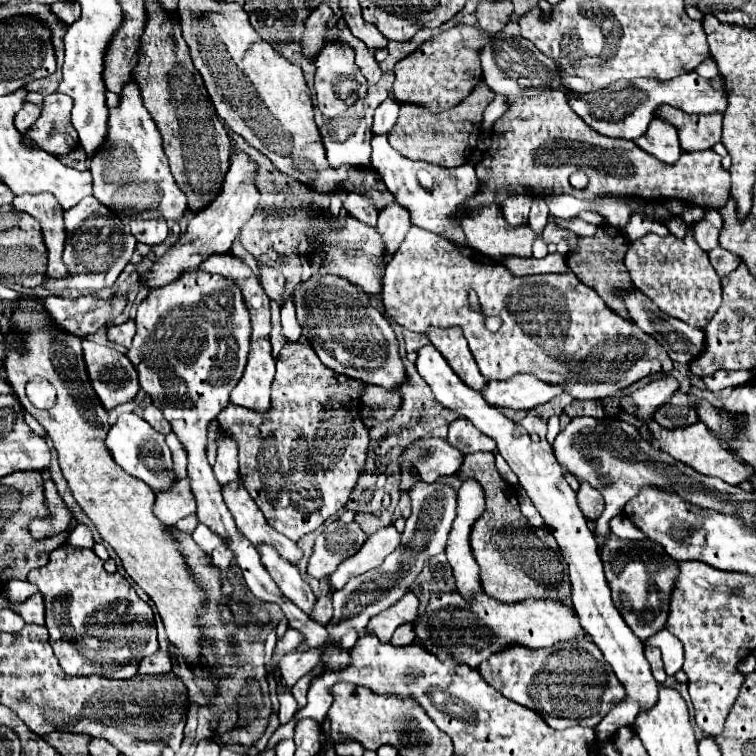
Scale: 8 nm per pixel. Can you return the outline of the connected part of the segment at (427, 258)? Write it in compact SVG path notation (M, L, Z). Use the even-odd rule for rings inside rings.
M412 226L404 238L404 242L400 244L400 250L394 254L394 258L388 262L386 266L386 272L384 272L384 278L382 278L382 298L384 298L384 310L388 316L392 316L400 326L412 330L414 334L428 334L428 328L430 326L436 326L436 328L452 328L452 326L460 326L462 332L464 332L464 338L468 340L468 346L470 346L470 352L474 354L474 360L482 372L484 378L488 380L506 380L514 374L522 374L522 372L528 372L528 374L534 374L536 378L548 382L548 384L558 384L562 386L572 398L586 398L586 400L602 400L606 396L612 396L614 392L650 376L650 374L668 374L672 370L672 360L668 356L668 352L662 348L662 346L634 346L632 338L634 338L634 332L630 332L630 346L628 346L628 322L624 318L620 318L618 314L614 314L604 302L602 298L588 286L584 286L570 270L564 272L564 274L540 274L540 276L512 276L502 264L498 264L496 260L490 260L488 256L468 248L468 246L448 246L450 242L446 242L444 238L436 238L436 234L428 232L428 230L420 230L416 226ZM474 290L478 294L478 304L480 304L480 310L474 310L468 302L468 292ZM488 316L500 316L504 320L502 328L498 332L490 332L484 324L484 320Z

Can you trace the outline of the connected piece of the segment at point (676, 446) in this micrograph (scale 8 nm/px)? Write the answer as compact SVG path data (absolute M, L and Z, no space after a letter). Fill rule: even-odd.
M652 420L648 424L648 430L654 434L656 442L658 442L658 448L668 452L672 458L684 462L686 466L692 466L696 468L696 472L700 474L706 474L706 476L714 476L714 478L720 478L732 486L738 486L740 482L748 480L752 476L752 468L746 464L746 462L740 462L740 458L736 458L730 450L726 450L718 438L712 434L712 430L708 430L708 426L704 422L696 422L688 428L676 428L676 430L664 430L660 426L656 426L656 422Z

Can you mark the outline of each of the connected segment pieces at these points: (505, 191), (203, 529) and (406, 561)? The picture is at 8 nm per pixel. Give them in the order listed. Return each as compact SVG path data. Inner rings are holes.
M559 91L532 97L506 96L506 104L508 112L504 112L493 125L491 147L476 164L476 174L482 188L466 202L466 210L478 202L502 204L508 196L532 196L532 190L538 198L556 194L572 194L582 200L602 198L608 194L638 196L648 202L676 198L706 210L720 210L730 198L730 172L722 168L722 158L714 150L696 154L682 152L678 162L664 164L640 150L632 140L608 138L592 130L576 112L570 110L566 94ZM568 160L592 162L592 166L584 168L590 176L586 190L574 190L570 186L568 176L574 172L574 166Z
M199 523L192 533L193 540L206 554L211 555L213 550L220 545L228 546L227 540L216 536L211 530L202 523Z
M418 482L410 494L410 502L412 502L412 516L406 520L400 546L390 556L386 556L380 568L350 580L342 590L332 594L334 620L326 626L330 638L340 640L350 630L362 634L372 616L386 610L386 606L398 602L410 590L410 584L418 578L426 560L444 552L452 520L456 518L456 492L440 482L434 484Z

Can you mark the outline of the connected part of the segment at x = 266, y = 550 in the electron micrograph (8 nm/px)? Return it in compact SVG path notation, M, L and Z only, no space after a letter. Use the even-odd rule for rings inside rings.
M260 546L260 556L262 556L266 570L270 572L270 576L282 590L282 594L290 602L294 602L304 614L310 616L312 606L316 604L316 596L314 596L312 588L302 580L298 568L292 566L290 562L284 562L272 546Z

